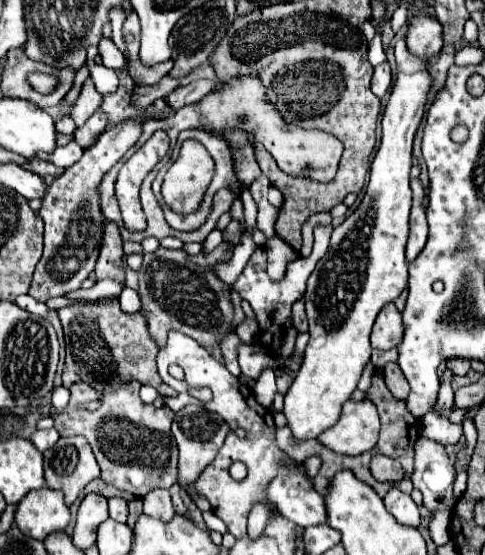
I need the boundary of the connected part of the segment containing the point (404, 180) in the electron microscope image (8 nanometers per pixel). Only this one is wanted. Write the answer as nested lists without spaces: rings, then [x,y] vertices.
[[[404,31],[396,35],[394,55],[396,55],[396,79],[392,83],[390,99],[382,115],[382,143],[370,167],[368,189],[358,209],[352,211],[344,223],[334,227],[330,237],[330,247],[326,255],[318,261],[314,273],[308,279],[308,289],[304,297],[306,297],[306,315],[310,321],[310,331],[308,331],[310,341],[306,345],[304,363],[284,397],[284,415],[288,419],[288,427],[292,429],[296,441],[318,437],[322,431],[326,431],[338,421],[342,403],[350,399],[352,391],[358,385],[364,365],[370,361],[370,353],[372,353],[370,331],[376,315],[386,303],[394,301],[408,283],[408,263],[404,259],[404,247],[408,239],[408,215],[412,205],[412,193],[410,193],[412,141],[422,121],[428,93],[432,89],[432,75],[428,71],[426,59],[414,57],[408,51],[404,43]]]

